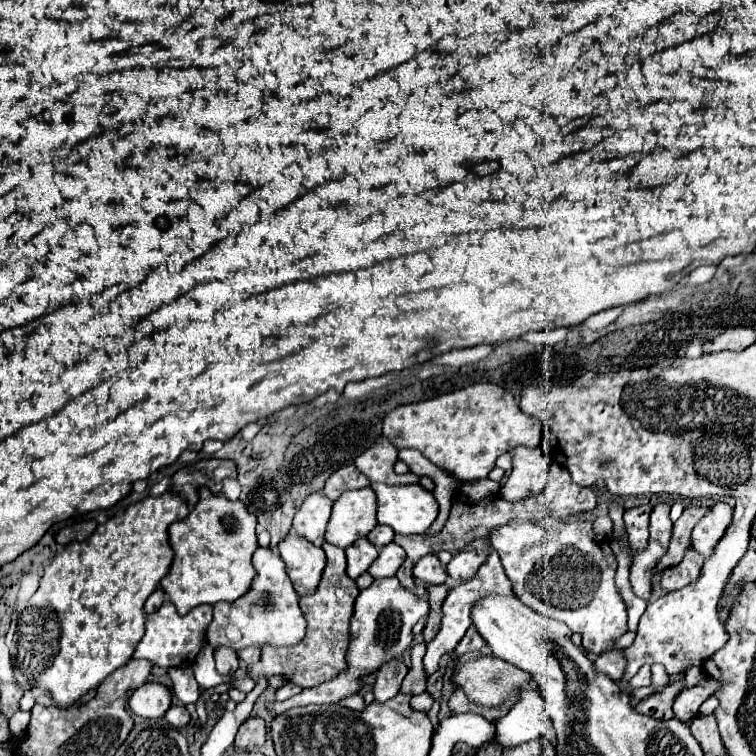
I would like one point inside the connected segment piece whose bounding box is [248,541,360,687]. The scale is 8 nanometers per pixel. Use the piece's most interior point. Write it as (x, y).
(319, 656)

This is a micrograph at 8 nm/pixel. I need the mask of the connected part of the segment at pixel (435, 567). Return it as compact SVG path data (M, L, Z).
M426 555L416 563L414 577L418 577L420 581L426 581L428 585L440 585L446 581L448 575L446 575L446 569L436 555Z

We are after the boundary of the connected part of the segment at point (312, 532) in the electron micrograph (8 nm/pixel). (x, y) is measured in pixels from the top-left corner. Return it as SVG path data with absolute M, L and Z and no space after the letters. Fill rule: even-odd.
M322 493L308 495L302 507L296 511L292 527L300 537L314 543L318 539L324 539L330 513L332 513L332 501L326 495Z

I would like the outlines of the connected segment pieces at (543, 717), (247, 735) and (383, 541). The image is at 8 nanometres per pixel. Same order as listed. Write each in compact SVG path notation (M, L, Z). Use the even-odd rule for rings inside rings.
M522 691L520 703L516 705L518 707L496 723L496 741L502 747L516 747L538 739L550 723L544 699L540 699L538 691Z
M248 719L240 725L236 735L236 749L256 749L260 747L267 737L267 726L262 719Z
M376 525L376 527L368 533L368 539L370 539L378 549L382 549L384 545L388 545L388 543L394 539L394 531L392 531L388 525Z

